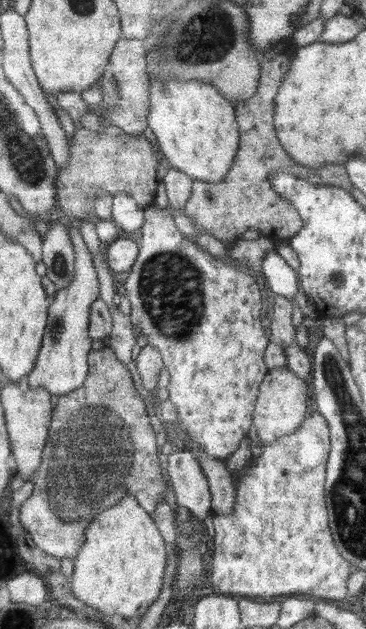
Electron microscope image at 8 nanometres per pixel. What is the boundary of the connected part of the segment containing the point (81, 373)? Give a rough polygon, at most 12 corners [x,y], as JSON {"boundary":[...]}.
{"boundary":[[78,224],[77,274],[52,304],[30,386],[62,397],[91,372],[101,280]]}

